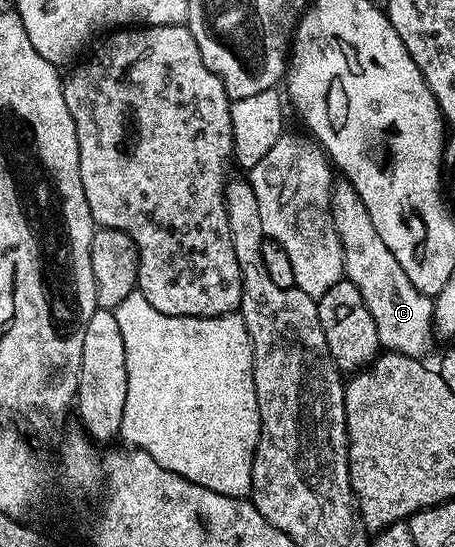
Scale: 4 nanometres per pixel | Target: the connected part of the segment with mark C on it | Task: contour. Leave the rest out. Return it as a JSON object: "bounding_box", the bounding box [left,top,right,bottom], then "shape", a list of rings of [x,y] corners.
{"bounding_box":[329,181,435,359],"shape":[[[334,181],[329,212],[343,248],[345,278],[359,288],[359,296],[363,296],[371,320],[375,320],[375,332],[379,332],[382,347],[395,354],[424,359],[429,345],[435,342],[433,298],[419,292],[419,288],[407,280],[407,272],[399,268],[399,260],[395,260],[391,248],[387,248],[379,232],[375,232],[375,224],[350,182]]]}

